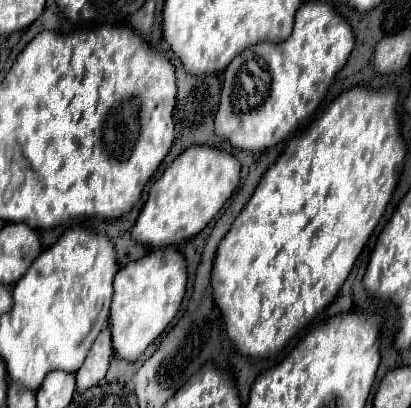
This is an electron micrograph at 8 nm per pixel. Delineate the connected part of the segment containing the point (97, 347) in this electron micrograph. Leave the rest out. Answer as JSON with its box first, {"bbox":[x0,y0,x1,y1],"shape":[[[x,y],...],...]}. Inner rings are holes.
{"bbox":[77,328,113,392],"shape":[[[103,328],[97,336],[89,356],[85,358],[83,366],[77,370],[77,390],[85,392],[87,388],[93,388],[99,384],[99,380],[105,378],[109,360],[113,358],[113,346],[111,346],[111,332],[109,328]]]}

